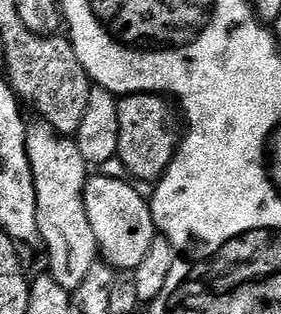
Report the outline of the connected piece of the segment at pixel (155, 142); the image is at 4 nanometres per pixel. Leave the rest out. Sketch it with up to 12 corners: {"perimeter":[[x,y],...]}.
{"perimeter":[[159,94],[118,101],[117,157],[156,183],[177,154],[179,118]]}

